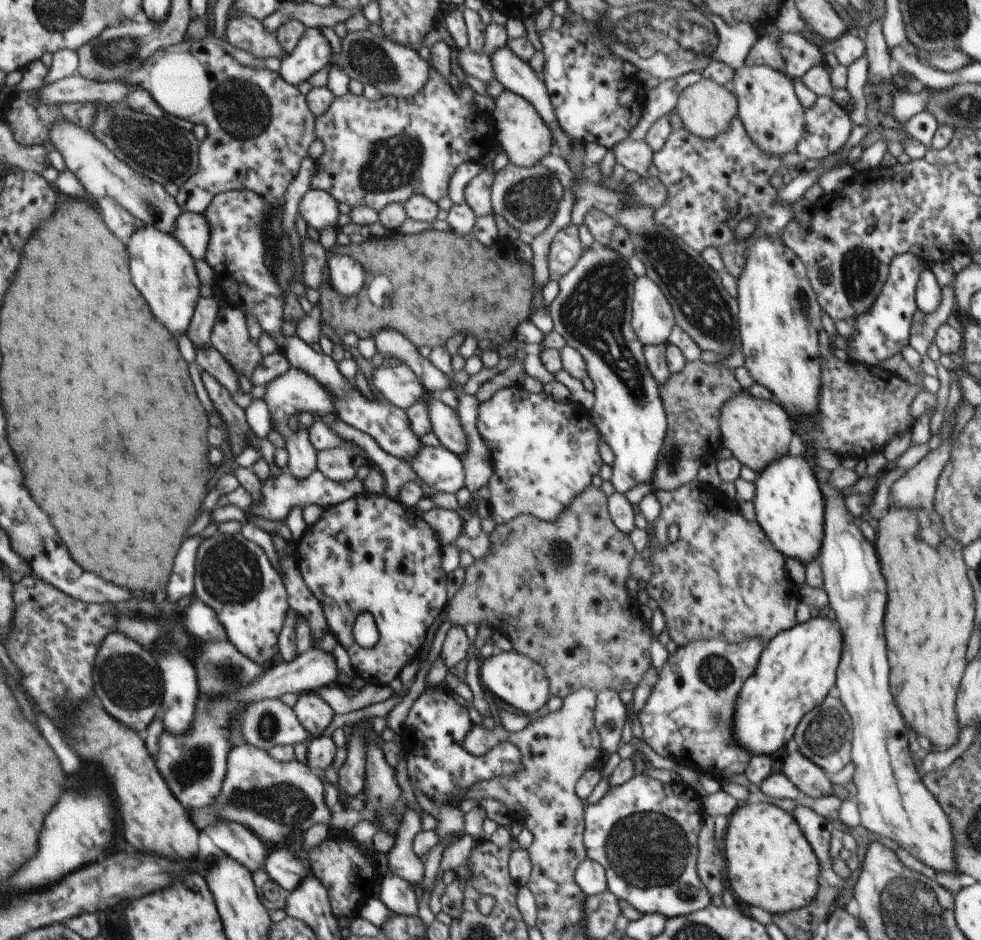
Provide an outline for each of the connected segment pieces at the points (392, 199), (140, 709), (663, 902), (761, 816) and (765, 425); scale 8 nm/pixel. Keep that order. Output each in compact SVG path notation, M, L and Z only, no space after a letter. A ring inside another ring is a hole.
M430 61L428 64L429 79L414 96L370 101L364 95L348 91L344 96L334 97L329 109L315 120L315 133L325 150L315 162L317 171L311 181L312 189L329 192L339 203L345 202L352 209L369 206L378 213L388 204L405 203L414 195L425 196L435 203L448 196L448 182L456 167L476 158L484 126L470 85L445 79Z
M118 631L108 633L98 647L92 672L94 692L100 698L104 710L108 710L108 714L114 718L120 718L120 722L126 726L132 726L136 732L148 728L162 704L162 672L152 652L138 644Z
M643 773L634 775L628 782L610 787L598 803L584 809L587 858L604 867L608 890L644 915L658 913L669 919L702 910L711 903L711 894L697 871L698 837L705 814L703 797L688 784L664 783Z
M766 802L746 803L728 820L725 873L728 889L739 904L777 915L801 909L815 899L822 866L794 816Z
M746 390L737 392L723 406L715 429L720 432L715 437L718 448L728 448L744 466L757 473L782 455L788 455L788 446L794 436L793 422L778 402L754 398Z

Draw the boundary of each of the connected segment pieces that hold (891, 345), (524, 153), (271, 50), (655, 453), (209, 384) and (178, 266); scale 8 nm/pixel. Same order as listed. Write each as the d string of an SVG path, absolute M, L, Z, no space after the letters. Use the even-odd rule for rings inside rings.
M904 253L892 259L887 281L884 283L878 298L876 298L876 302L869 311L857 315L850 322L857 329L854 338L848 341L852 349L852 351L847 352L850 360L866 365L879 366L882 360L898 354L909 344L910 324L912 316L914 316L914 312L917 309L915 301L916 287L920 280L920 275L926 269L930 269L928 264L912 253Z
M508 89L494 98L494 101L496 104L496 109L492 112L495 122L494 131L497 134L499 148L505 151L510 163L519 167L533 167L546 155L552 154L551 130L531 102Z
M236 13L232 15L229 20L225 22L226 41L232 46L247 50L254 53L257 57L278 57L284 58L286 56L280 43L276 40L274 34L269 33L264 27L261 21L246 13Z
M595 244L584 249L578 262L560 278L559 294L549 309L554 331L559 332L567 344L578 350L585 360L587 375L595 386L593 393L596 398L594 407L589 411L589 417L614 453L611 483L616 492L622 494L635 484L652 482L667 431L667 416L660 396L660 384L650 374L643 353L643 344L631 327L632 295L636 279L637 276L632 272L629 261L608 245Z
M201 370L201 378L227 429L230 452L235 458L244 448L249 447L253 436L253 430L246 420L245 410L234 403L231 392L220 384L214 375Z
M142 225L138 232L132 233L128 250L132 250L132 278L136 278L136 286L144 290L144 298L148 298L152 314L156 314L156 318L160 318L172 334L186 334L200 294L200 280L190 251L174 235L152 225Z

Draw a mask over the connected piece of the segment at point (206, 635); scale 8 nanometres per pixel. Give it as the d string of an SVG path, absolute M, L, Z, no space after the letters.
M192 602L184 616L184 626L192 632L192 636L200 638L198 642L228 641L226 631L221 622L218 622L218 615L212 612L206 604Z

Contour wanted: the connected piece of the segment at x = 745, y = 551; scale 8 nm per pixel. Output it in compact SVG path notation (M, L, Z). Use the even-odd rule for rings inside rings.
M698 480L682 485L671 491L663 491L653 489L657 499L659 500L661 509L659 517L650 524L647 529L651 532L649 537L649 546L653 553L649 558L652 567L652 576L646 586L650 597L653 597L657 602L660 610L665 618L665 628L668 634L671 635L672 642L675 642L678 647L688 646L688 643L696 642L702 639L724 639L729 643L741 643L746 639L760 639L766 646L779 632L791 629L798 623L796 621L796 608L802 601L798 586L787 573L785 556L776 550L776 547L771 543L771 540L766 536L764 529L756 520L750 522L744 519L742 514L734 512L734 506L723 498L720 498L716 489L711 488L706 483Z

